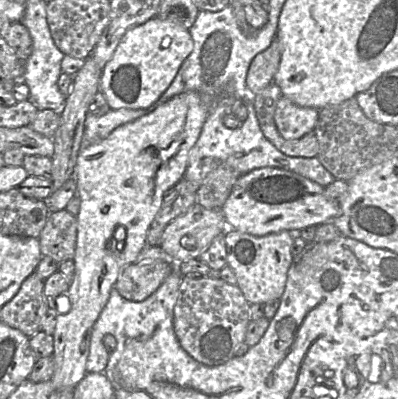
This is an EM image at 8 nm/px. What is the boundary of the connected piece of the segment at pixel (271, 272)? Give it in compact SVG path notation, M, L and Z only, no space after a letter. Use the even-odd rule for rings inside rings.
M235 229L226 230L227 266L235 273L236 285L250 305L255 303L265 304L282 297L288 270L293 261L294 234L296 233L284 230L258 237Z

